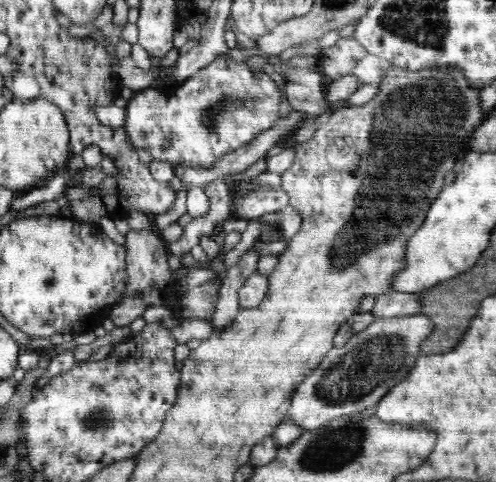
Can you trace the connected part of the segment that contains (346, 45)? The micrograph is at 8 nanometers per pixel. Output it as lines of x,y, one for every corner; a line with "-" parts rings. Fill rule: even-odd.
354,37
339,38
322,56
323,70
326,81
350,75
359,60
367,54
366,48

